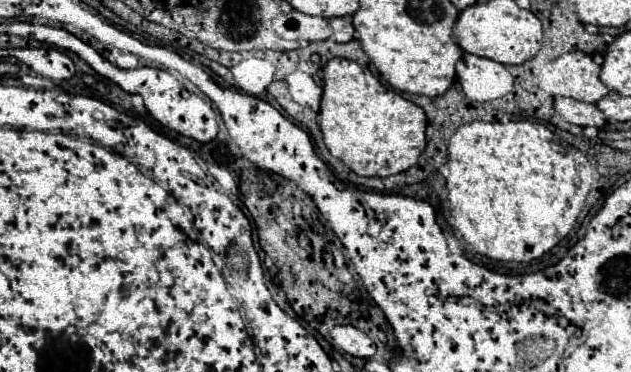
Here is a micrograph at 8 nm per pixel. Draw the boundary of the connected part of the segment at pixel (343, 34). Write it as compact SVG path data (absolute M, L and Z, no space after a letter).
M330 18L330 26L334 30L334 40L336 42L350 42L356 36L356 28L352 26L352 18Z

